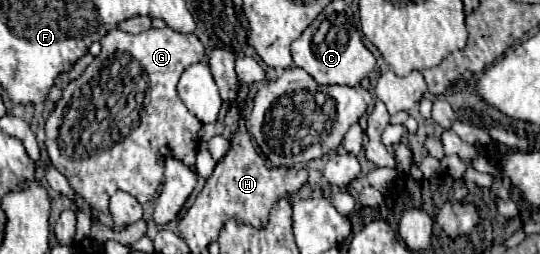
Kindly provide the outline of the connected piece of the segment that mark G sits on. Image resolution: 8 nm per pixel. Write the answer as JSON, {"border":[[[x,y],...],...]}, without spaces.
{"border":[[[171,27],[131,35],[113,29],[101,39],[101,55],[85,69],[85,73],[63,89],[63,97],[45,123],[45,147],[55,169],[69,181],[73,191],[99,213],[109,215],[109,199],[121,189],[131,193],[145,205],[163,185],[163,165],[157,163],[159,147],[167,145],[171,155],[179,155],[193,167],[201,123],[195,119],[177,95],[179,75],[193,63],[205,59],[205,47],[197,35],[183,35]]]}

